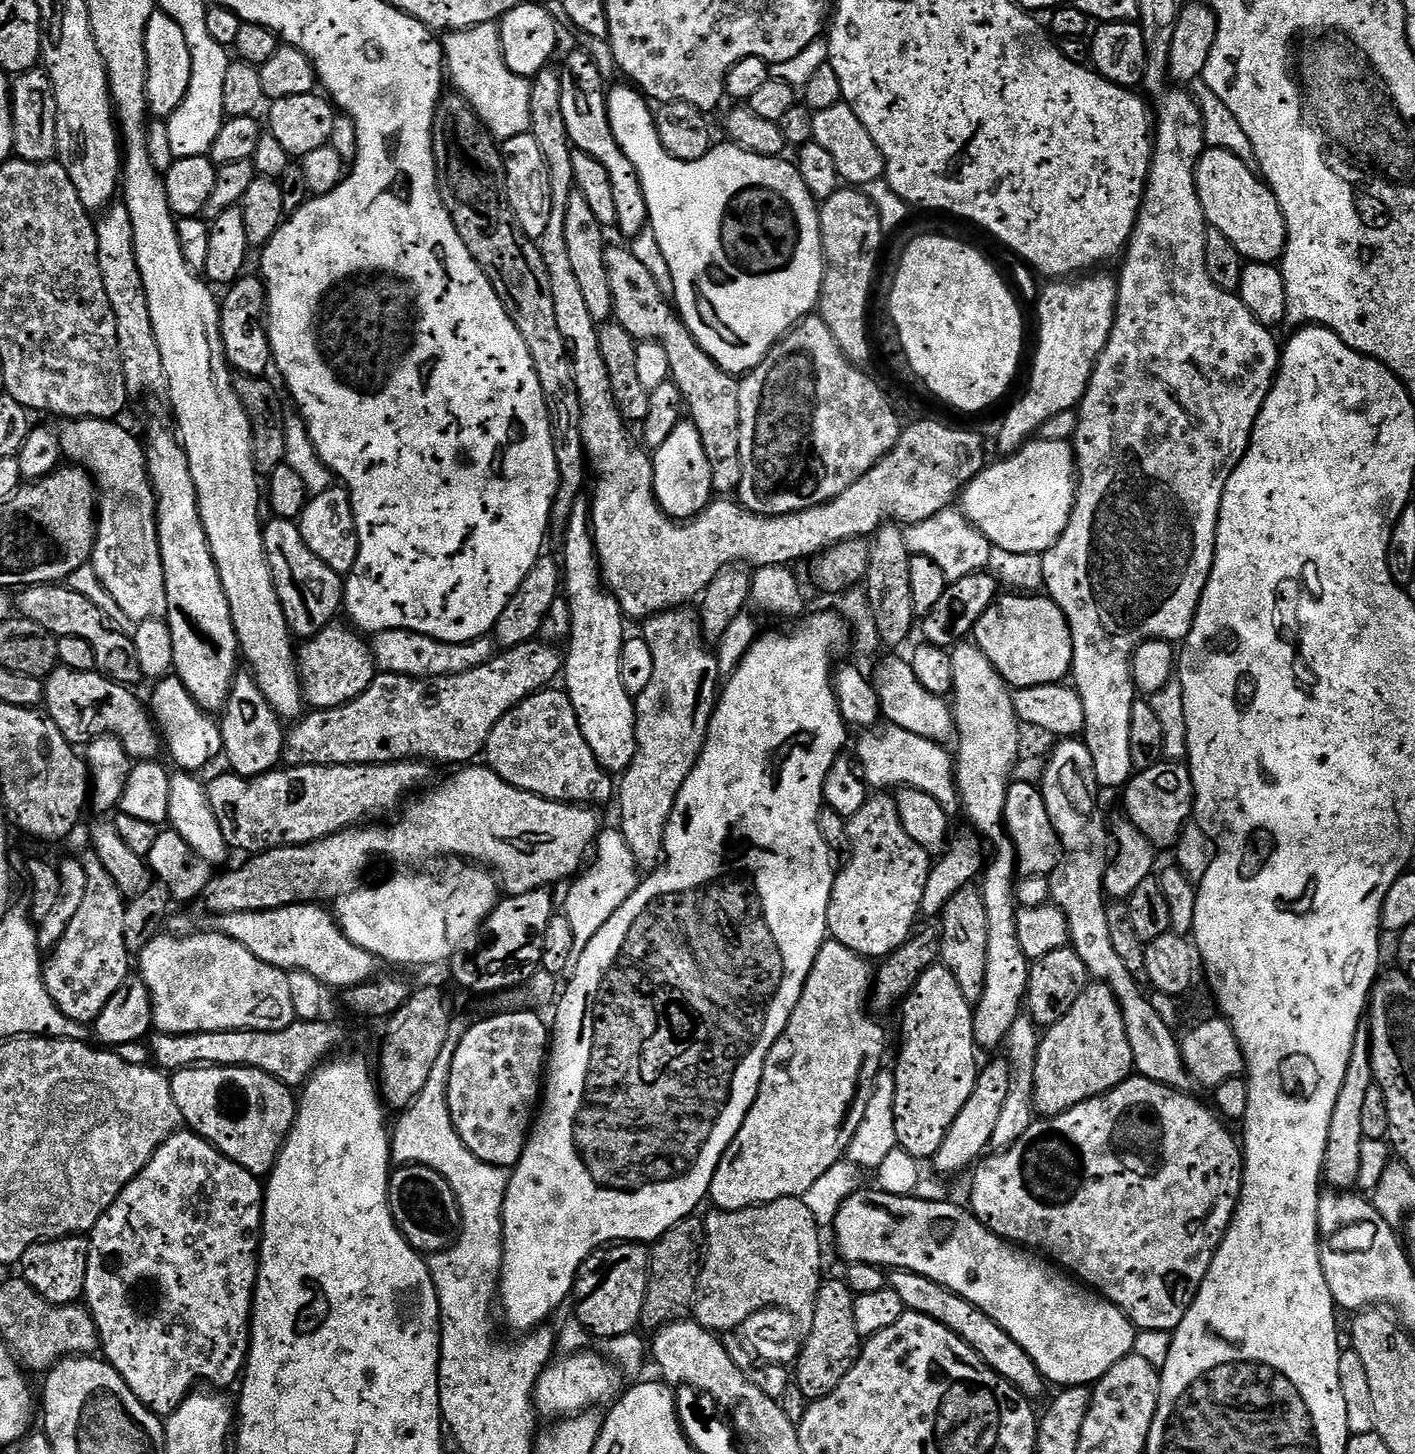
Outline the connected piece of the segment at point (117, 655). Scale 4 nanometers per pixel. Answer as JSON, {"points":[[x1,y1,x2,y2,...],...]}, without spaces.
{"points":[[31,585,16,598,17,613,23,618,50,630,59,639,76,637,87,641,95,652,97,669,109,680,125,686,136,686,143,681,133,637,114,627,96,604,65,585]]}

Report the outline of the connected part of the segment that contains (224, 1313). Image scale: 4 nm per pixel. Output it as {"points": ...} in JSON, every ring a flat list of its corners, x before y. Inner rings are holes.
{"points":[[181,1130,158,1146,148,1165,92,1227,83,1299,96,1323,103,1359,161,1418,171,1416,199,1380,205,1380,205,1385,213,1389,224,1390,227,1384,235,1385,241,1379,250,1347,256,1275,260,1273,264,1190,265,1185,257,1176,223,1156,204,1137],[126,1292,164,1292,164,1316,154,1316,142,1326,142,1320,130,1316,130,1304,124,1304]]}

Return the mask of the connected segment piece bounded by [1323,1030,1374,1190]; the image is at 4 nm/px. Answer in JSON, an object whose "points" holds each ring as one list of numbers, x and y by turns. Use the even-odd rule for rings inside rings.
{"points":[[1361,1030,1356,1033,1352,1057,1346,1066,1346,1082,1342,1082,1342,1090,1338,1090,1338,1102,1334,1102,1334,1118,1330,1118,1330,1134,1326,1138,1323,1178,1323,1183,1329,1189,1352,1190,1359,1185,1362,1170,1362,1146,1365,1141,1361,1127,1362,1106,1365,1105,1366,1094,1373,1087,1369,1033]]}

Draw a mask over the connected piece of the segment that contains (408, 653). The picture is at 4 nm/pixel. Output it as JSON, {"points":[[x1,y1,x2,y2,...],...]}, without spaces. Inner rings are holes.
{"points":[[395,628,375,633,370,643,372,655,376,658,377,669,381,673,397,672,400,676,417,678,453,676,482,666,494,655,494,644,488,636,479,636,477,640,471,640,465,644,443,644,441,640,423,636,417,632,408,632,405,628]]}

